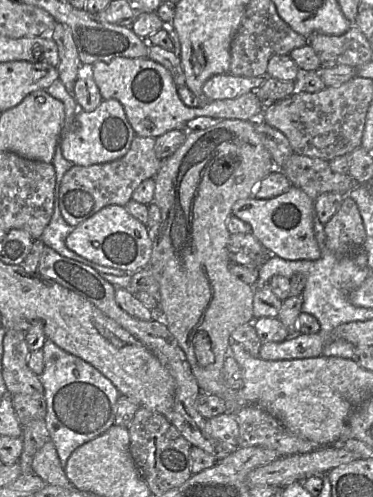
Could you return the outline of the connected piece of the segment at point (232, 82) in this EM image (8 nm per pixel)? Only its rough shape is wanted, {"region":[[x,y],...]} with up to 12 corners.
{"region":[[223,73],[209,78],[202,90],[210,101],[252,92],[266,77]]}

